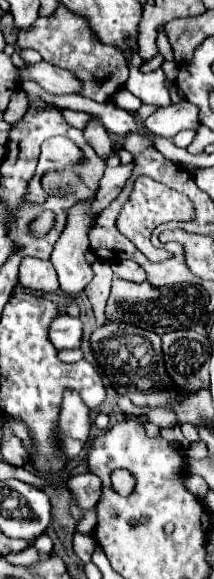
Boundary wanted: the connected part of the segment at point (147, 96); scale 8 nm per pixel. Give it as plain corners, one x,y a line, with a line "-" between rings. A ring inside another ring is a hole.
133,55
129,63
129,81
125,83
125,89
131,91
135,97
141,99
143,105
155,105
155,107
165,107
171,104
171,98
167,87
165,87
165,73
163,69
151,71
151,73
141,73
139,71
141,57

